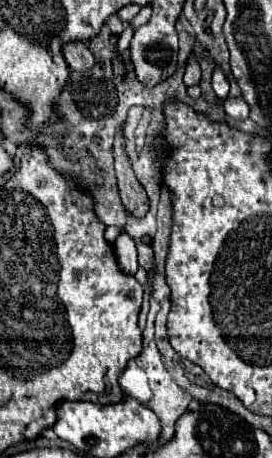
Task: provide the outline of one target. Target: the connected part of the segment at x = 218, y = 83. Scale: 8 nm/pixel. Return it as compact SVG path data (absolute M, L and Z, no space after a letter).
M214 73L214 75L212 75L212 89L214 89L214 93L216 93L218 99L226 99L226 97L228 97L226 77L224 77L224 75L220 77L220 73Z

